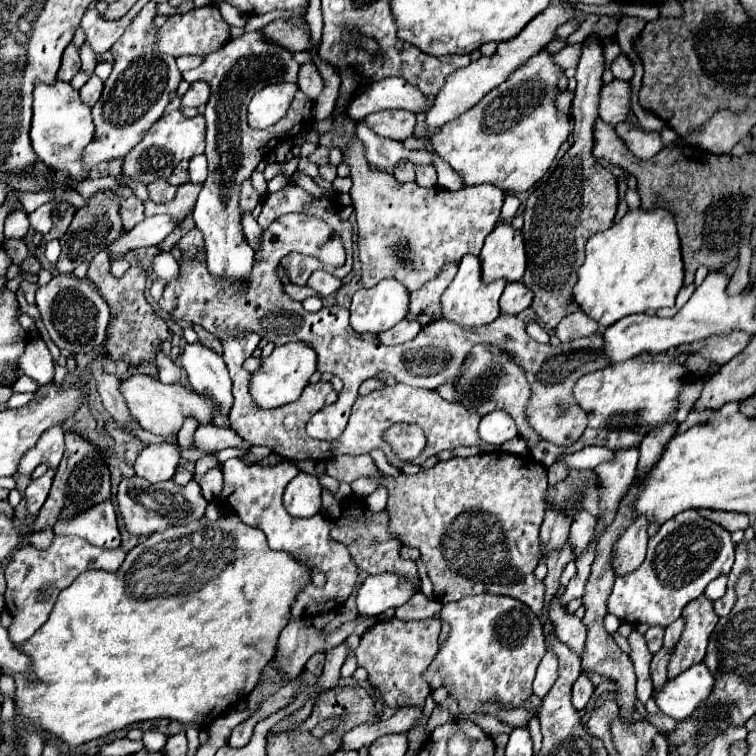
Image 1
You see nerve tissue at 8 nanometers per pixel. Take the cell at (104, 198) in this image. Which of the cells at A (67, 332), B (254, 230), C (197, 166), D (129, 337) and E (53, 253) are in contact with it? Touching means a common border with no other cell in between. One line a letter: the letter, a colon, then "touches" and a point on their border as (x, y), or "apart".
A: touches (63, 273)
B: apart
C: apart
D: touches (97, 253)
E: touches (60, 254)

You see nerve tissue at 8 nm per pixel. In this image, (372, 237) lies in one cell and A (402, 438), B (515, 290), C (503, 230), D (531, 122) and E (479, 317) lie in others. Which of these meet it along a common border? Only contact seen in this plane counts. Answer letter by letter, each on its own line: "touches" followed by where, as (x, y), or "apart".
A: apart
B: apart
C: touches (486, 236)
D: touches (488, 183)
E: touches (467, 254)

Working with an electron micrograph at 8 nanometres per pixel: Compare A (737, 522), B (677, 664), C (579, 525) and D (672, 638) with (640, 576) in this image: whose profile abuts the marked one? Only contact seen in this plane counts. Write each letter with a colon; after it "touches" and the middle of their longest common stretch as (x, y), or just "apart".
A: touches (714, 522)
B: touches (689, 601)
C: apart
D: touches (673, 621)

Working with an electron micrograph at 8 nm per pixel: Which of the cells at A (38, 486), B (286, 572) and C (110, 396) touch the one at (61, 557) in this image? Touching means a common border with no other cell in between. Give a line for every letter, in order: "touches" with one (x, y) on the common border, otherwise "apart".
A: apart
B: touches (67, 586)
C: apart

